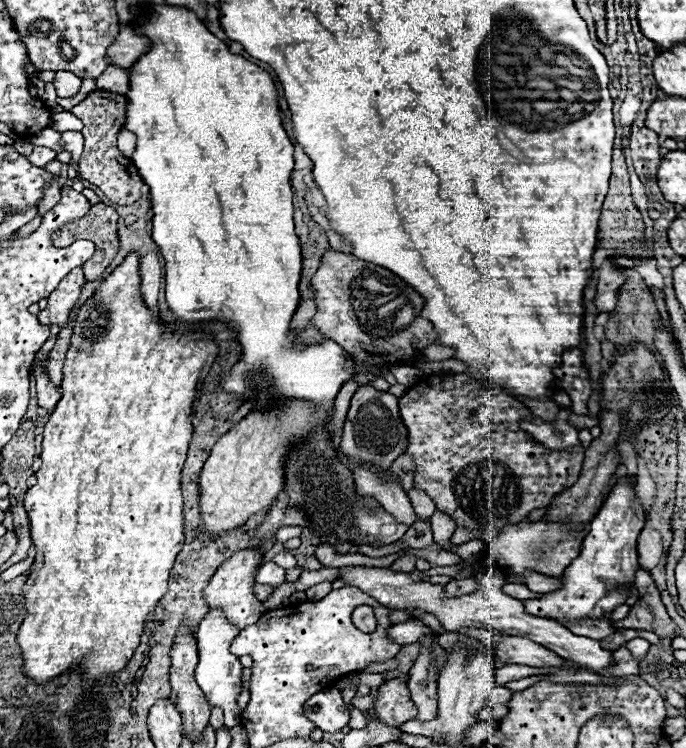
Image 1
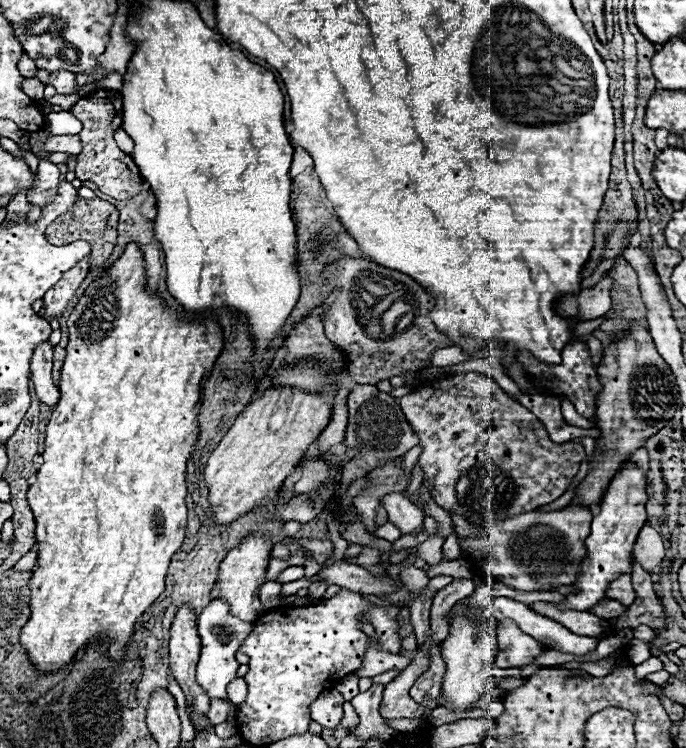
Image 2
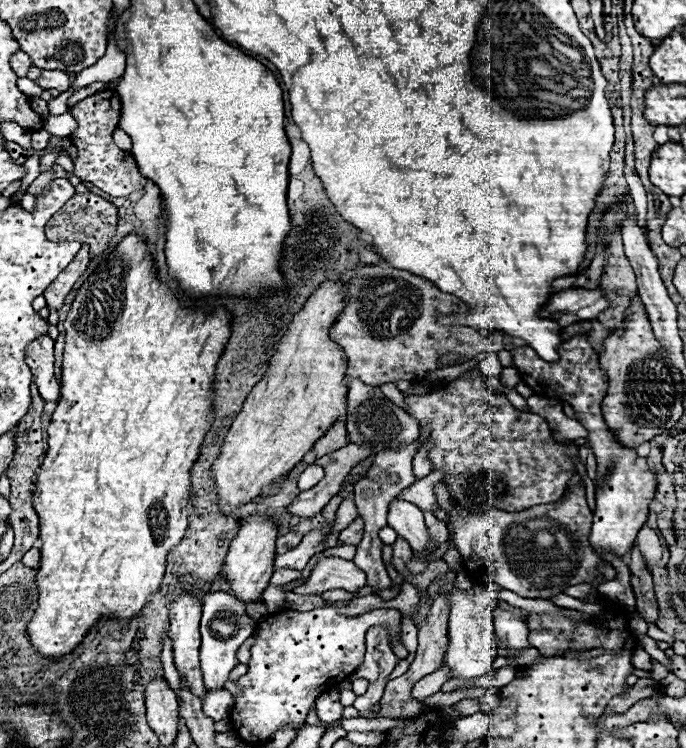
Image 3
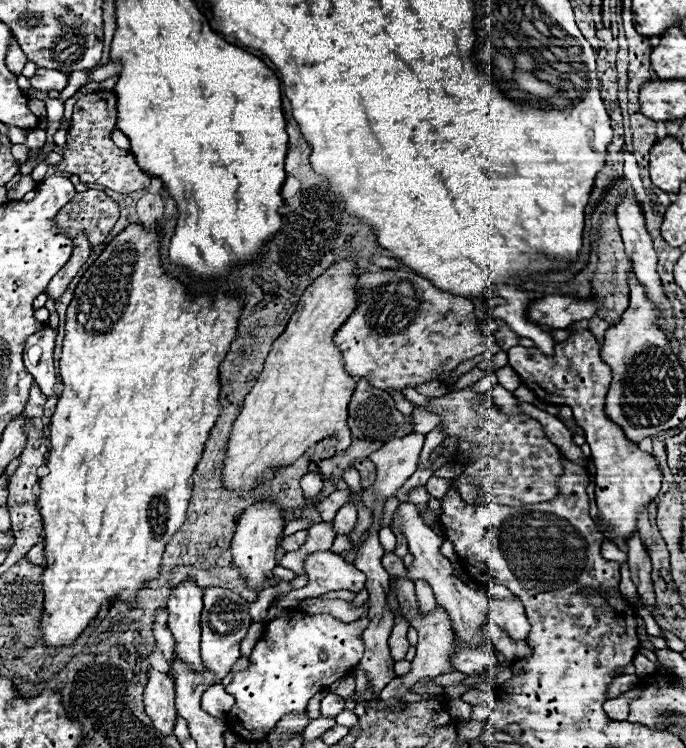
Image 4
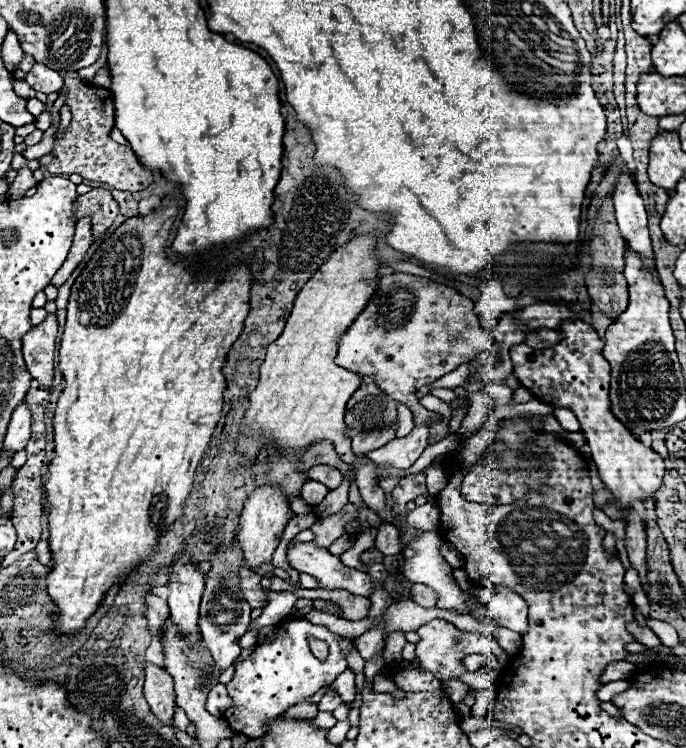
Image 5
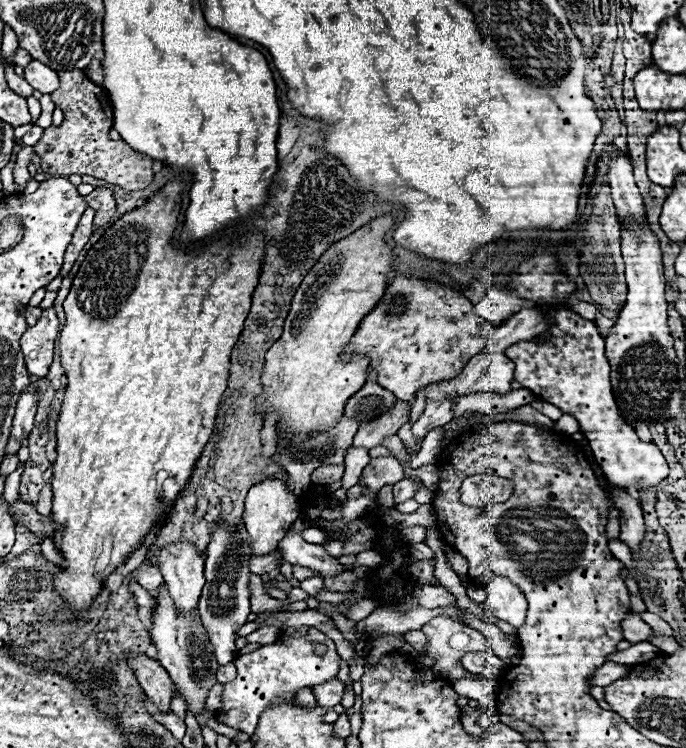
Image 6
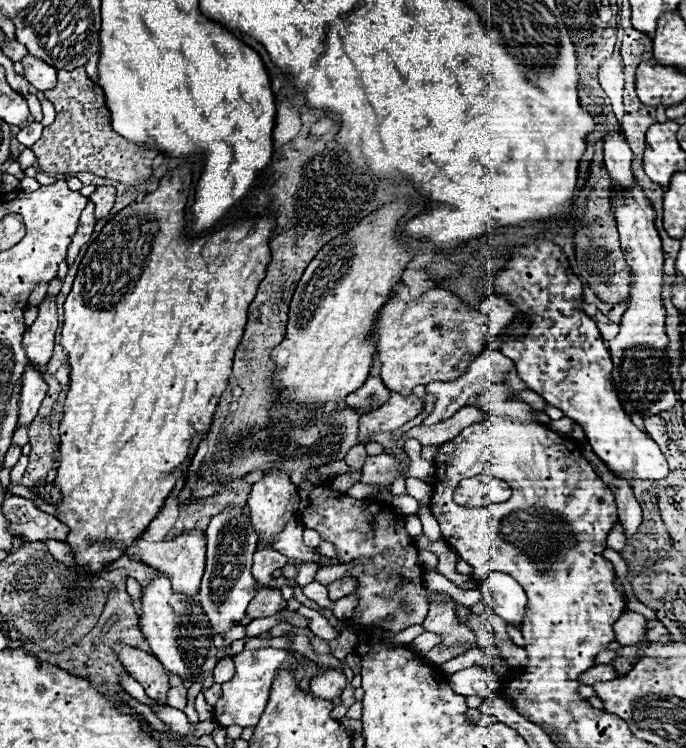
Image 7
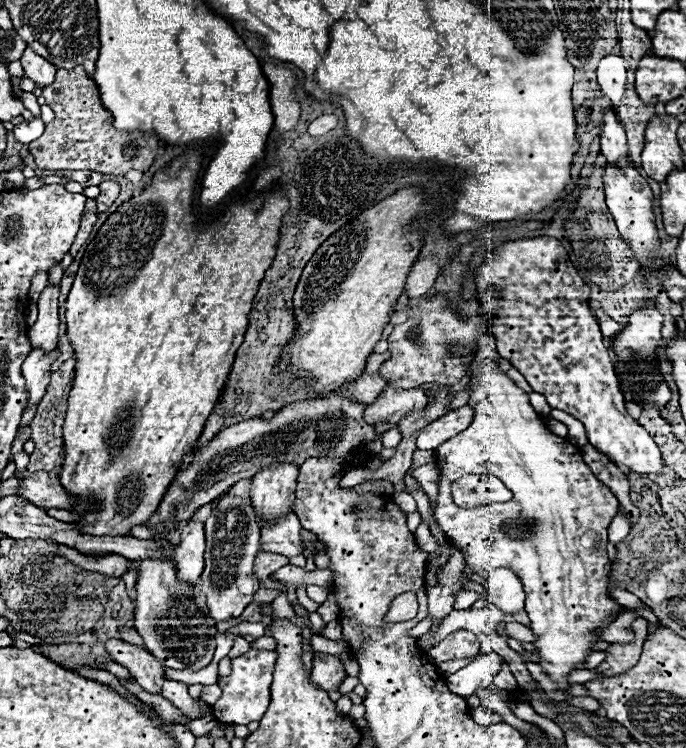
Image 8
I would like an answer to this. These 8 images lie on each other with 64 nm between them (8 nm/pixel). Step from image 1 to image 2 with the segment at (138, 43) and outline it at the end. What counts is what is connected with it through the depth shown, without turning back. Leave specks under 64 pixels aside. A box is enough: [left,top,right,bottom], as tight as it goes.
[74,14,134,92]

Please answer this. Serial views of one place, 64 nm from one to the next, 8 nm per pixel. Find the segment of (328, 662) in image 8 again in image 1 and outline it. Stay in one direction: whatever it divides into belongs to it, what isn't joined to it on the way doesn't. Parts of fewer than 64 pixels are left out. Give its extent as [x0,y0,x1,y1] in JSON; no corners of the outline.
[304,688,350,732]

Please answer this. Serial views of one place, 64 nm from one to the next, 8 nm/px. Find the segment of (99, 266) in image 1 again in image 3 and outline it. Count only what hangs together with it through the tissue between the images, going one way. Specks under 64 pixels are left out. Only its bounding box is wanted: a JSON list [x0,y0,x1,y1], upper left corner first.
[46,192,118,256]

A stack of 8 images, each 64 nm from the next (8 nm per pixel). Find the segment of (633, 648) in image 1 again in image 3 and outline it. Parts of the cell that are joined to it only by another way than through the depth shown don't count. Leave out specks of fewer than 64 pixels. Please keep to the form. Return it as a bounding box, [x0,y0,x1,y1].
[632,645,651,671]

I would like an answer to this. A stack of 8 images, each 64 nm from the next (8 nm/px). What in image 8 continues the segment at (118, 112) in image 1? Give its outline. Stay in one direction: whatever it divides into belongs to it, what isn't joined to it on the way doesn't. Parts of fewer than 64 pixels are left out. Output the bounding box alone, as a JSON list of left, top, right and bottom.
[28,64,158,174]

